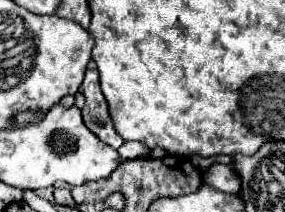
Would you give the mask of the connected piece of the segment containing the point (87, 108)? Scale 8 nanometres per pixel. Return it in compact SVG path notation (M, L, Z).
M97 70L85 72L85 80L83 80L81 90L85 96L85 106L81 110L85 126L89 126L89 130L93 134L97 134L99 140L103 140L107 146L117 150L123 144L123 140L119 138L119 134L115 134L115 128L111 126L111 118L107 114L107 102L101 94L101 88L99 88Z

